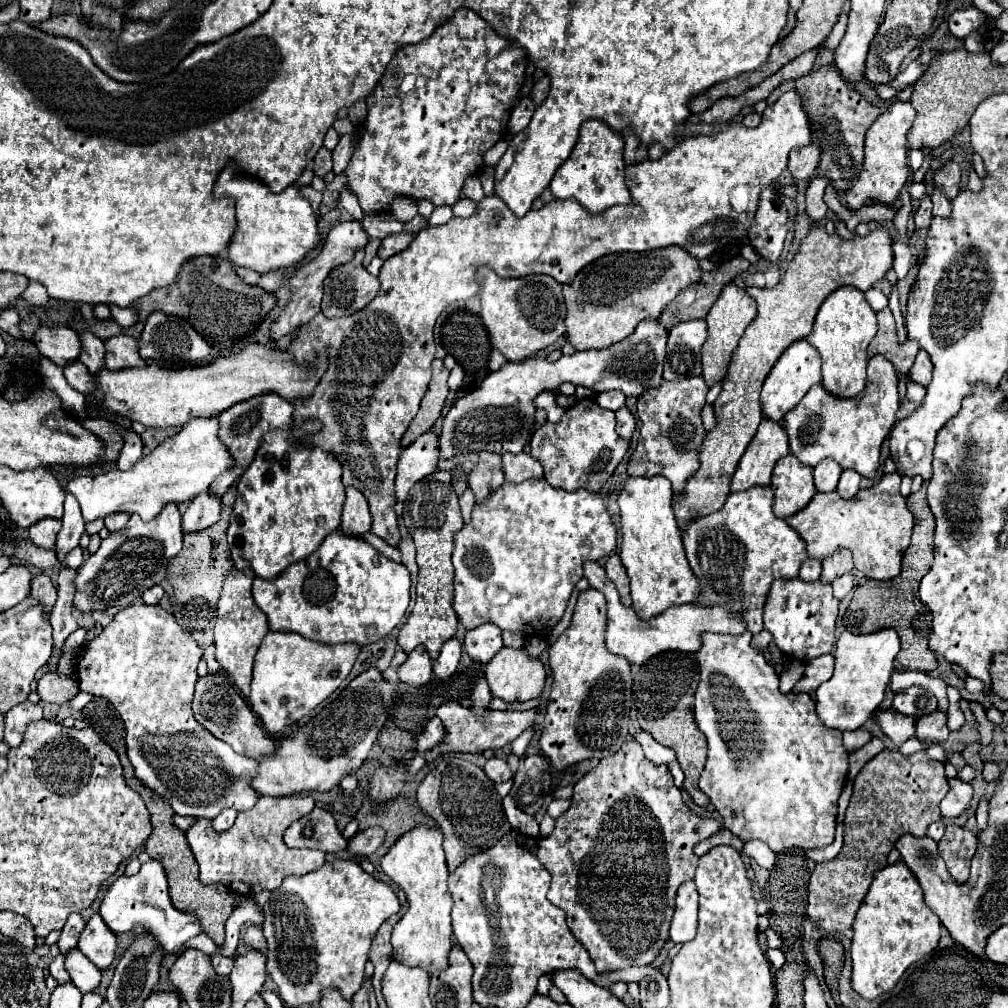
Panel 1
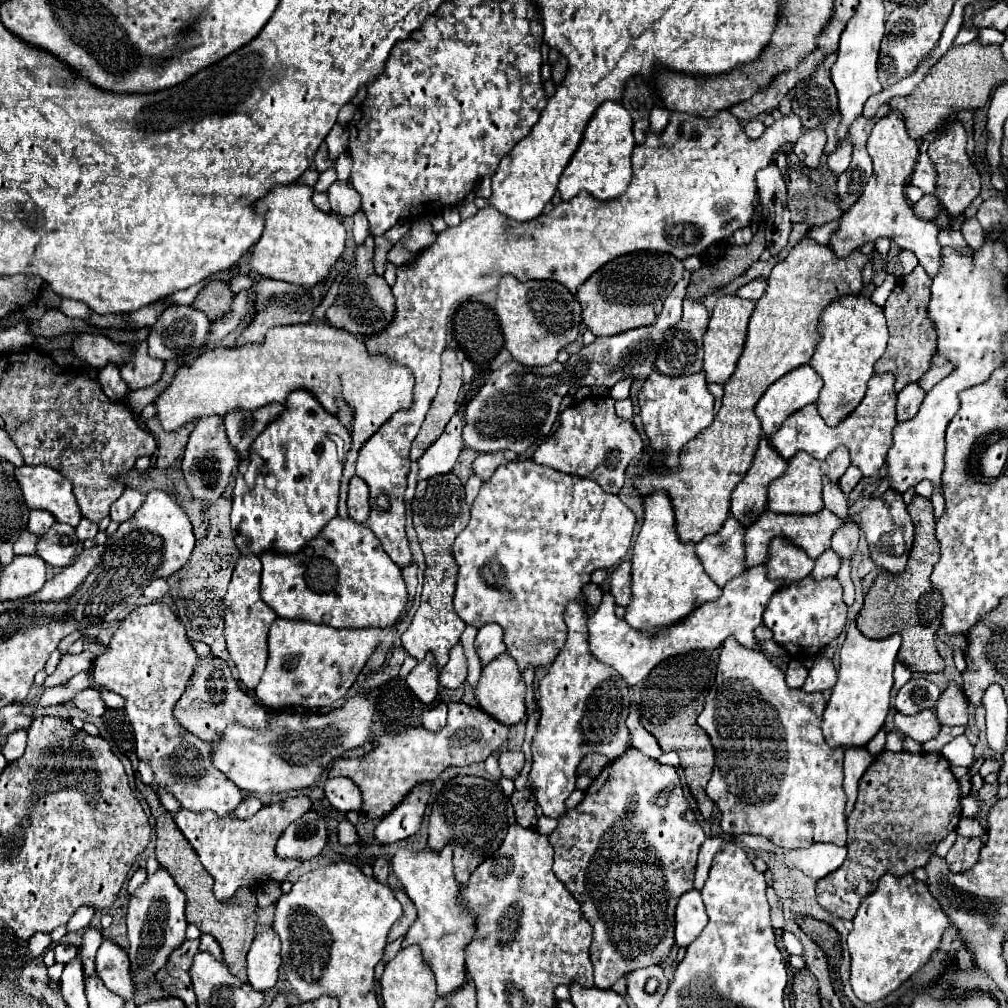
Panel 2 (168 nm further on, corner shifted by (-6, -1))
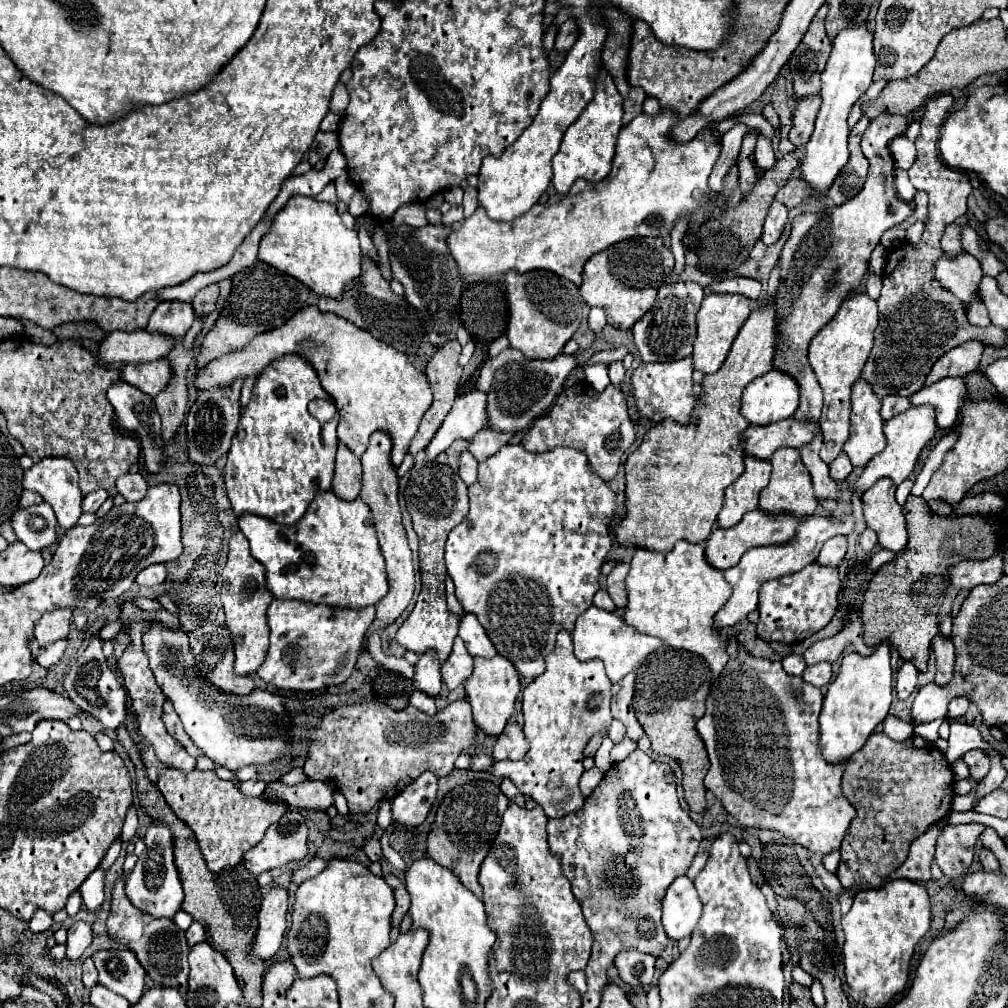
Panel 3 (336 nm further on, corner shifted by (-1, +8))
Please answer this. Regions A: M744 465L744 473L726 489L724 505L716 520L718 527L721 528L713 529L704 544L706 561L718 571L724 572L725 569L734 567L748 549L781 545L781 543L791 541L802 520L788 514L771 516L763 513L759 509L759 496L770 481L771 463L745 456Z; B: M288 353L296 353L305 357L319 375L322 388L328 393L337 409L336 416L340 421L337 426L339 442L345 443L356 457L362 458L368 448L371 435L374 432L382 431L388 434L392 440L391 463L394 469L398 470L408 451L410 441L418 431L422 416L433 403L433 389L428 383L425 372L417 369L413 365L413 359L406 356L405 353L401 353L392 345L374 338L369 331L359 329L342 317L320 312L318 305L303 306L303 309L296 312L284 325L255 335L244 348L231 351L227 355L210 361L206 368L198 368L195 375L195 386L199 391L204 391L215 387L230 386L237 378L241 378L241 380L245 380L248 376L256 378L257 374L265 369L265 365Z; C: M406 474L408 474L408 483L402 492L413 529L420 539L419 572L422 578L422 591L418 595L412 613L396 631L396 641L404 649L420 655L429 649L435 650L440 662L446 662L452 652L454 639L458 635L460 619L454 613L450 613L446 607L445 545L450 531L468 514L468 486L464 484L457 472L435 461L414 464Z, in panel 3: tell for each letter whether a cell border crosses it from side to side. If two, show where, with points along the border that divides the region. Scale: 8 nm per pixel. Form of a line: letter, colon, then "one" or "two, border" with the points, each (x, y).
A: two, border (758, 508), (747, 512), (732, 526), (721, 528)
B: one
C: one

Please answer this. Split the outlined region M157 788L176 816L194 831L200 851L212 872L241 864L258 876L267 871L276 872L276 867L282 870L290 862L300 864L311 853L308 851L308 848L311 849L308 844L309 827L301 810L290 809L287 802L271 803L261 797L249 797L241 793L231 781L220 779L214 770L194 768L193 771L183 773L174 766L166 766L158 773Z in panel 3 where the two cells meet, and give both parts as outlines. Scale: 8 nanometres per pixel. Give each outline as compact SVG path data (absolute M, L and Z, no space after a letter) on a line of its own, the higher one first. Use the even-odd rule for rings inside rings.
M166 766L158 773L157 788L176 816L194 831L200 851L212 872L220 872L221 869L241 864L242 855L259 843L268 827L279 821L284 812L290 810L287 802L271 803L261 797L249 797L241 793L231 781L220 779L214 770L204 771L194 768L193 771L183 773L174 766Z
M291 808L284 812L279 821L275 821L275 823L268 827L263 839L242 855L241 865L258 876L267 871L276 872L274 870L276 867L280 867L279 870L282 870L290 862L302 863L311 853L311 851L308 851L308 848L311 849L311 847L308 844L309 827L306 824L307 819L301 810Z

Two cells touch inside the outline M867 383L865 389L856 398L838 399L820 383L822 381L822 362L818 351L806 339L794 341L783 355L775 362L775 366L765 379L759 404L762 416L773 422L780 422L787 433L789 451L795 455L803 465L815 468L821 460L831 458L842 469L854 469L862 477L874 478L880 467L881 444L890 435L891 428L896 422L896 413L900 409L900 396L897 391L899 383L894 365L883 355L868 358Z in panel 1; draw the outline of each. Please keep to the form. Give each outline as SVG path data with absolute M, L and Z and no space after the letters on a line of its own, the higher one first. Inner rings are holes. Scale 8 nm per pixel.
M806 339L794 341L783 355L775 362L775 366L768 373L765 379L761 394L759 396L759 404L761 407L762 416L771 419L773 422L781 422L783 416L803 400L807 392L813 386L820 384L822 381L822 362L818 351L810 345Z
M874 355L868 358L867 383L865 389L856 398L838 399L821 384L815 385L799 401L791 412L783 416L780 425L787 433L789 451L795 455L803 465L815 468L821 460L831 458L835 460L842 469L854 469L862 477L874 478L880 467L881 444L890 435L891 428L896 422L896 413L900 409L900 396L897 391L899 383L894 365L883 355Z

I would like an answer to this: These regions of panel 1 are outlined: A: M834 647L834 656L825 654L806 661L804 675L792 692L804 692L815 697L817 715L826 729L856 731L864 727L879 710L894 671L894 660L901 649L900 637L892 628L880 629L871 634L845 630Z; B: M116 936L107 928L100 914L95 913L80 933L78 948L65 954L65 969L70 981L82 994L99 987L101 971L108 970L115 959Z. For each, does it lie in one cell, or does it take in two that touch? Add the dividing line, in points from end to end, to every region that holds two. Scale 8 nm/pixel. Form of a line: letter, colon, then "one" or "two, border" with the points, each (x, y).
A: two, border (834, 656), (833, 671), (830, 677), (813, 694)
B: two, border (77, 948), (88, 959), (100, 971)

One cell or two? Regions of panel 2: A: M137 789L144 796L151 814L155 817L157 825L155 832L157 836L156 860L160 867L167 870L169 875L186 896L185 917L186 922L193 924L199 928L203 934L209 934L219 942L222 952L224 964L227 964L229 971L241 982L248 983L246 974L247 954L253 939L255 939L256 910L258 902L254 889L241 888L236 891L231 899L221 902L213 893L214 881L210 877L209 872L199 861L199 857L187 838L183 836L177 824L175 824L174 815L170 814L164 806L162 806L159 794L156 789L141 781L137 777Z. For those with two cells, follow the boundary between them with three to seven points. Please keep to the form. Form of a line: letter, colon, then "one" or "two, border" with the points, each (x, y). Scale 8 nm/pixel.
A: one

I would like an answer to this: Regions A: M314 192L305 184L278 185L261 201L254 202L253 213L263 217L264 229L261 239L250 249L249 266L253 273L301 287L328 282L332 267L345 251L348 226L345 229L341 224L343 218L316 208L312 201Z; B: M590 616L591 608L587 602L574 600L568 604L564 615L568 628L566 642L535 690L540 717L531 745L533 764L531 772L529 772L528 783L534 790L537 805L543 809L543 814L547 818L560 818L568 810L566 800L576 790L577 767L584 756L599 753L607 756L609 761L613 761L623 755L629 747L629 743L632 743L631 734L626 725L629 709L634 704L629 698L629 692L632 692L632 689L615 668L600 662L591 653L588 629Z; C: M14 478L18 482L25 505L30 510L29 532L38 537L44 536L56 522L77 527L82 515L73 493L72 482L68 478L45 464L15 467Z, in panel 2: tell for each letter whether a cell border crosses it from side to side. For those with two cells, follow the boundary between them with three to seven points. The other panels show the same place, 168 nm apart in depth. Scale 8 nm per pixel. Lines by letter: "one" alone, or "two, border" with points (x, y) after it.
A: one
B: one
C: two, border (30, 511), (32, 509), (44, 509), (57, 521)

